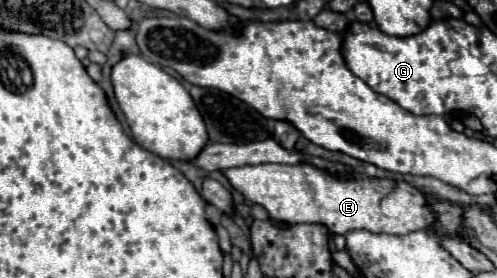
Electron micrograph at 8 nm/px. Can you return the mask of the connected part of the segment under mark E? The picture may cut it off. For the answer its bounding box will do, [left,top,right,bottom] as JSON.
[222,164,434,234]

